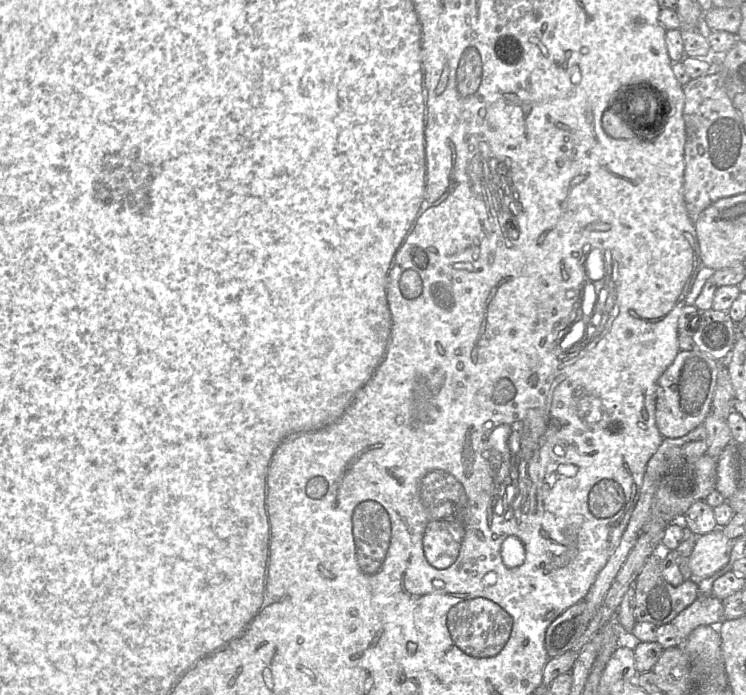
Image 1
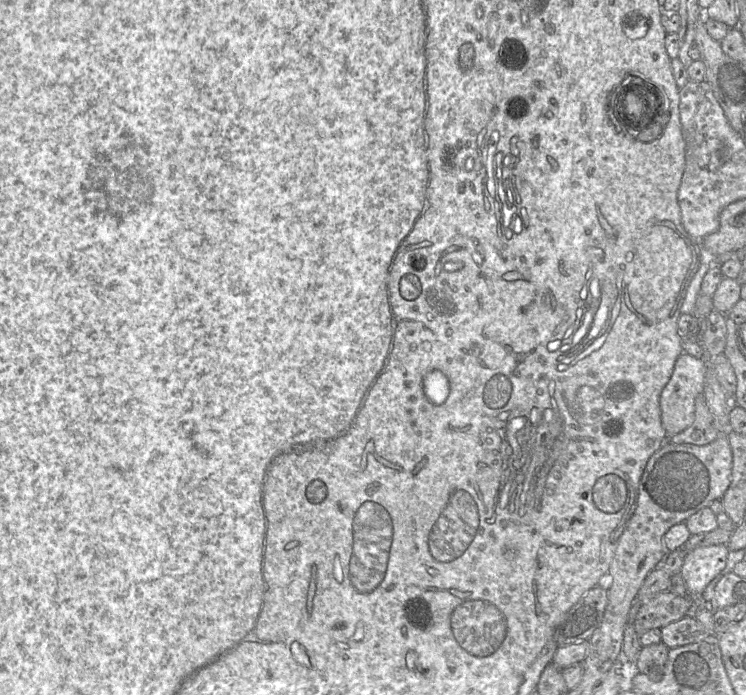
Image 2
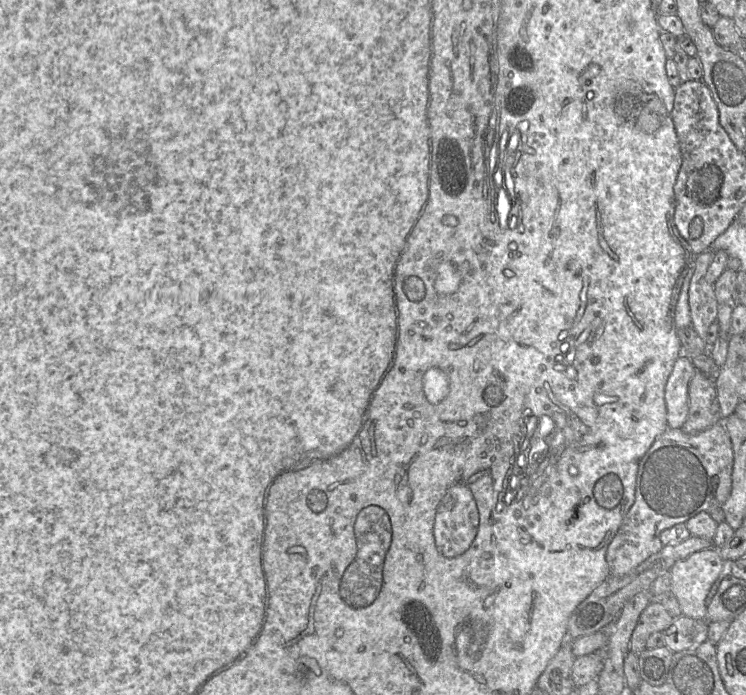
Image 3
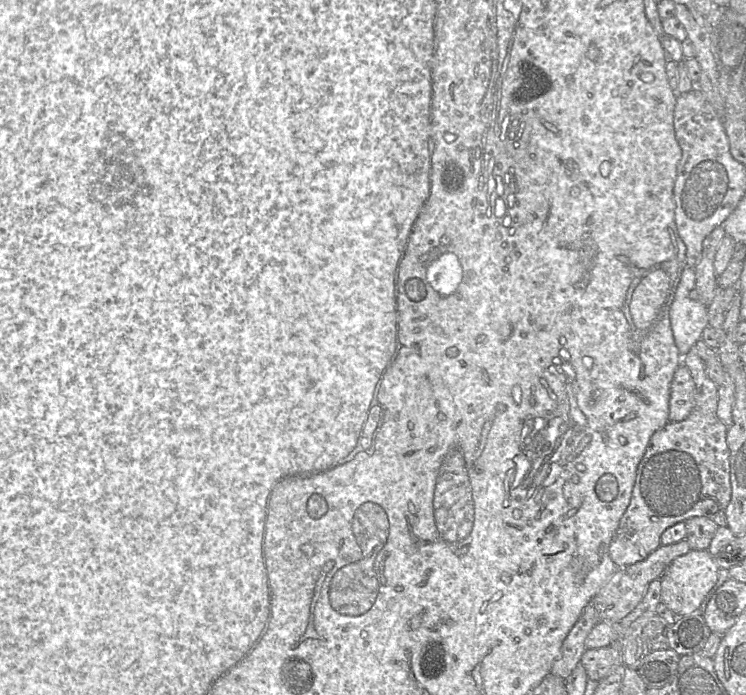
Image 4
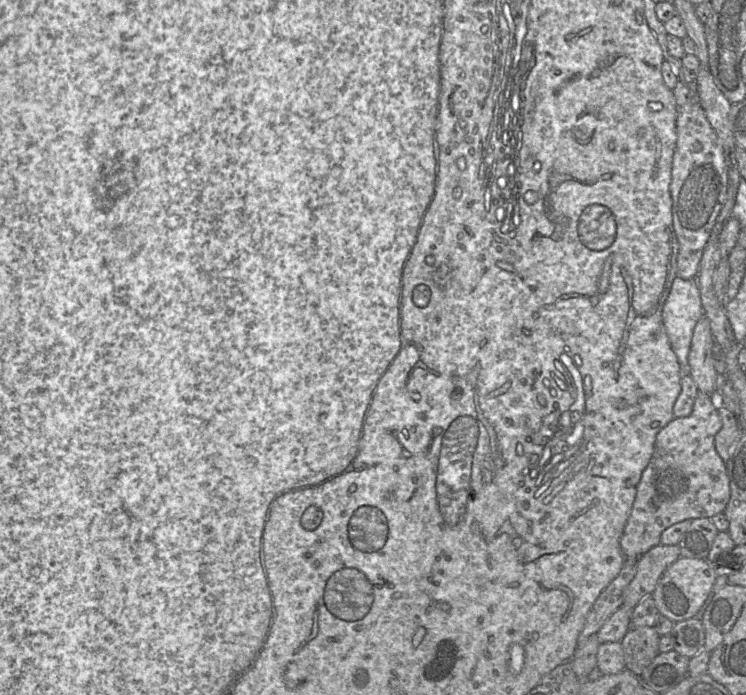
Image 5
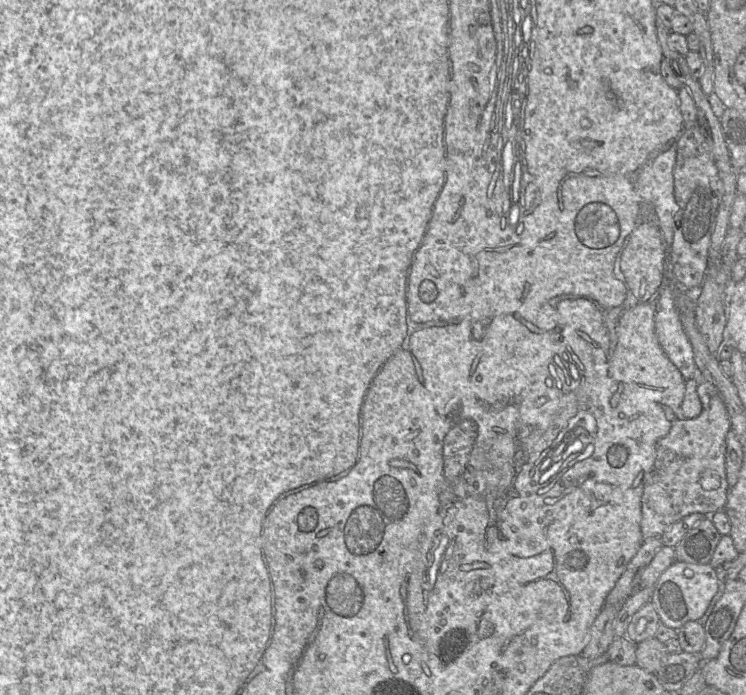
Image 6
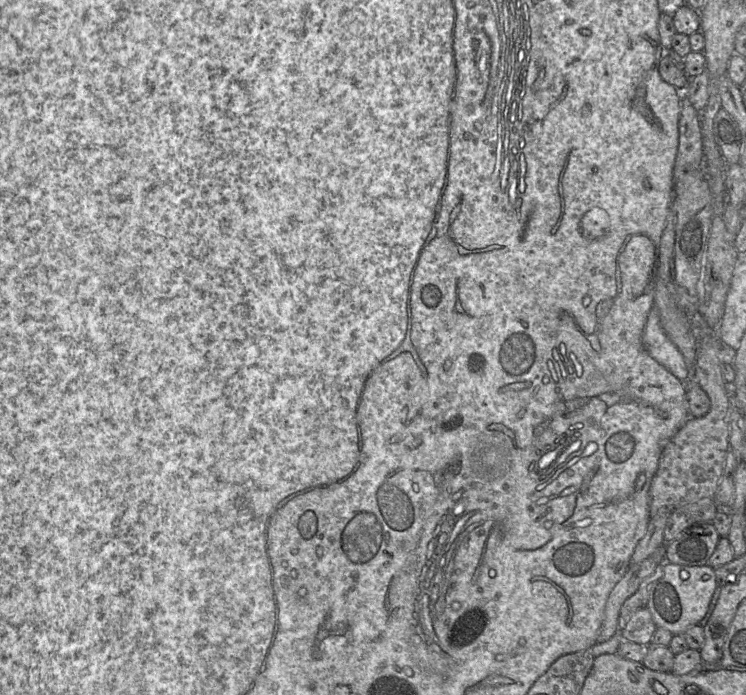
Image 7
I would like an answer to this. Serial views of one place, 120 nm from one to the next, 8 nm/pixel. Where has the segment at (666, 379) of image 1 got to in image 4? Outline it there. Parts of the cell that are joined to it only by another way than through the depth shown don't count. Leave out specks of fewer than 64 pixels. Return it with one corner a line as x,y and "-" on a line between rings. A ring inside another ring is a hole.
681,363
670,387
669,421
685,420
695,408
695,383
688,368

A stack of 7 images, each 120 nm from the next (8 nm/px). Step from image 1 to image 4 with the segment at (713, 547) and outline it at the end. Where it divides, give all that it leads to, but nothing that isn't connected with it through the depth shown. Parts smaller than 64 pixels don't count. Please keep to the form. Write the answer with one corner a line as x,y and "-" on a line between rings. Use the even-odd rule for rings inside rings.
690,550
675,558
661,580
661,595
664,602
678,616
699,612
702,601
719,578
719,566
708,550

